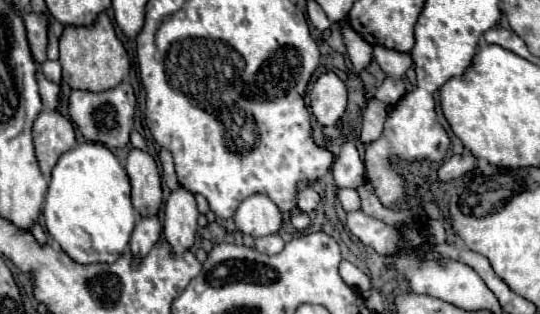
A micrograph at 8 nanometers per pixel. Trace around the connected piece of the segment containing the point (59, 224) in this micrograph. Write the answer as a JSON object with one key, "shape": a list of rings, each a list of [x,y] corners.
{"shape":[[[84,142],[56,162],[44,200],[44,224],[48,234],[78,264],[114,262],[128,248],[136,224],[130,202],[130,182],[116,156],[102,144]]]}

